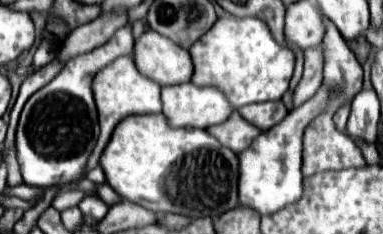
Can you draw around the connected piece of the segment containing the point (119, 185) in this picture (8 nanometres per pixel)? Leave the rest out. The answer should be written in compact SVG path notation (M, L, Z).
M163 114L121 120L99 162L105 170L107 184L121 198L153 212L173 212L187 218L219 218L239 206L237 154L221 146L207 130L173 128Z

